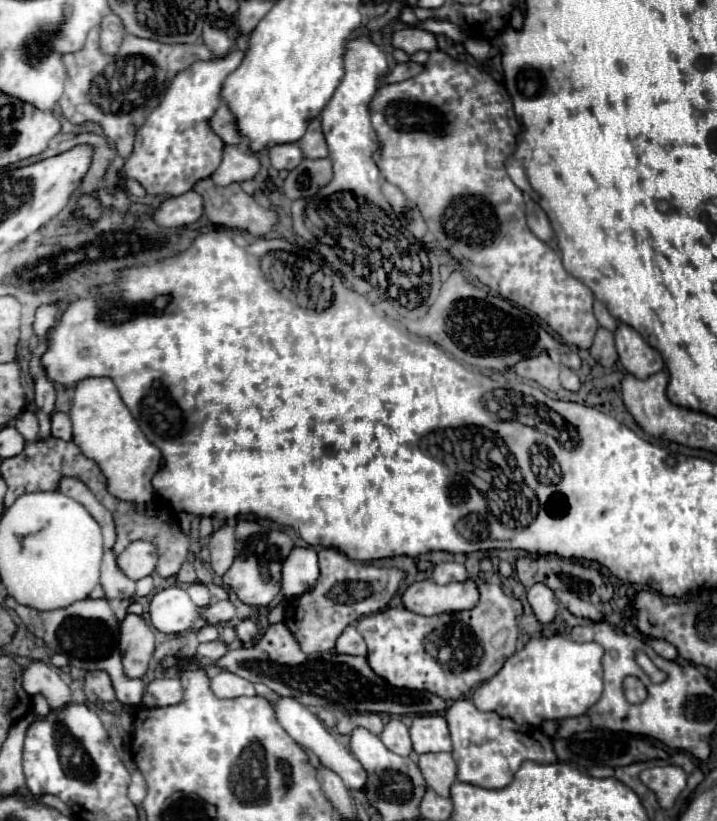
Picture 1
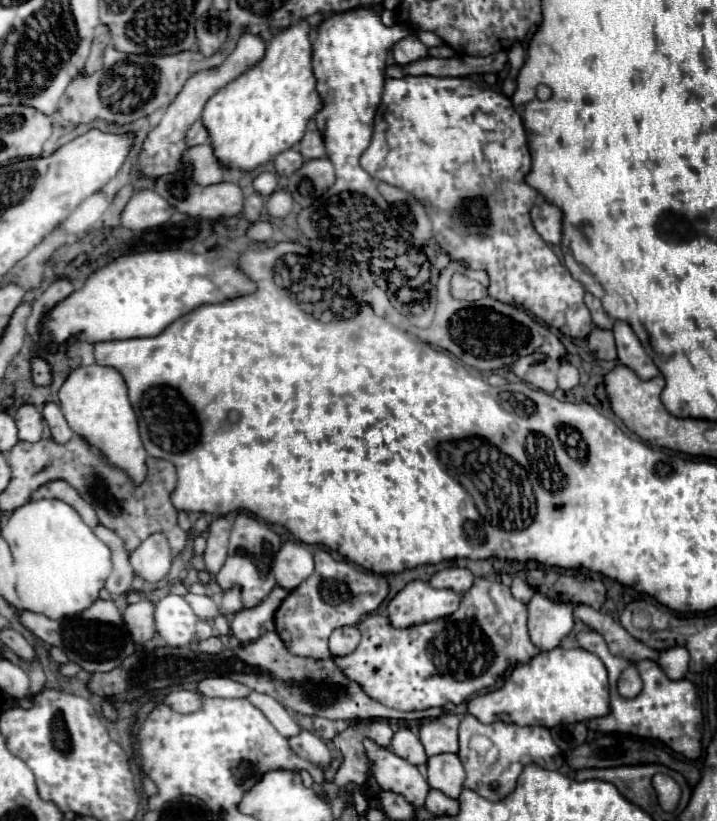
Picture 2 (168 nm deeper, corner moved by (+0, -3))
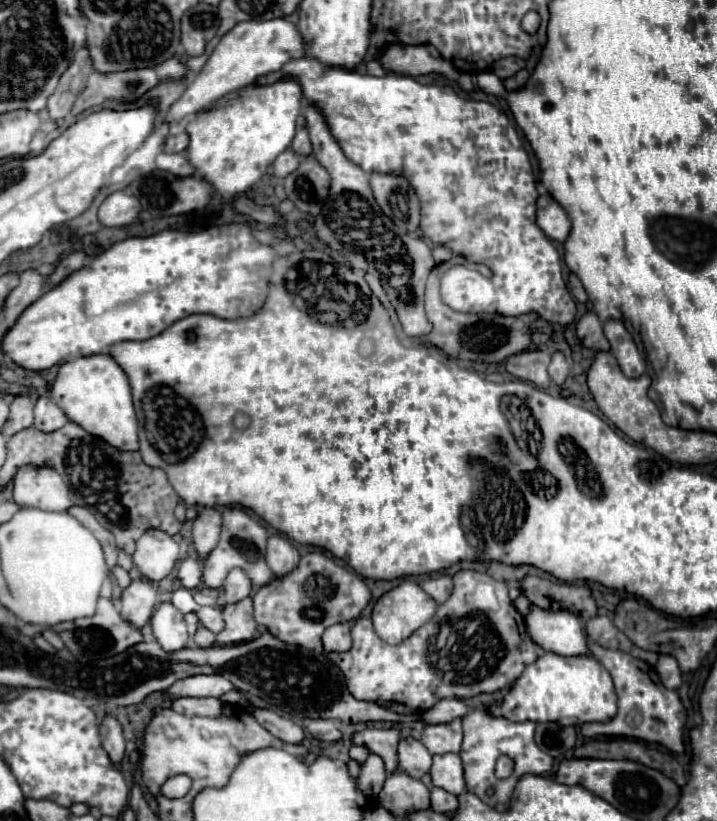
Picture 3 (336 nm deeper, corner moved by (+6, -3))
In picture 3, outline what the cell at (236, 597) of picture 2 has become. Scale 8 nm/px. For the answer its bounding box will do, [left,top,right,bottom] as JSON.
[223,569,251,603]

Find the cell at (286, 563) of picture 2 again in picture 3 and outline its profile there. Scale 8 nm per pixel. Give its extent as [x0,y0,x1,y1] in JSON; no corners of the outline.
[265,535,301,577]

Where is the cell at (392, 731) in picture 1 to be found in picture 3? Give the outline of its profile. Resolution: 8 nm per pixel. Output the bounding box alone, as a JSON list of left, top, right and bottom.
[399,737,431,779]

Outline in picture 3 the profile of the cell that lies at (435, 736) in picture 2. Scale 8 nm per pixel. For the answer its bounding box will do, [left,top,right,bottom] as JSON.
[421,719,463,755]

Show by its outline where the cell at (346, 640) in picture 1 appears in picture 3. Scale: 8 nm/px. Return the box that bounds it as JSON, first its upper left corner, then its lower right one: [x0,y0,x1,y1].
[323,623,351,653]

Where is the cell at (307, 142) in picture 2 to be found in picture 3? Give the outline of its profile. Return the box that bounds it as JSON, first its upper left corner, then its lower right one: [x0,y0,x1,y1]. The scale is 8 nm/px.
[291,127,311,157]

